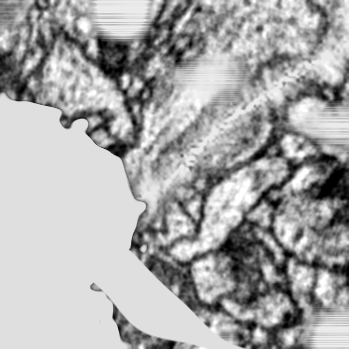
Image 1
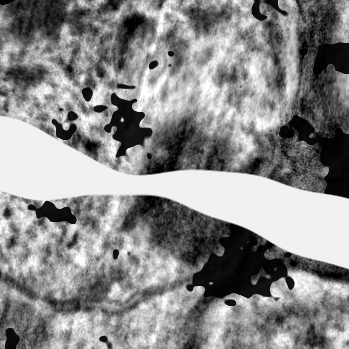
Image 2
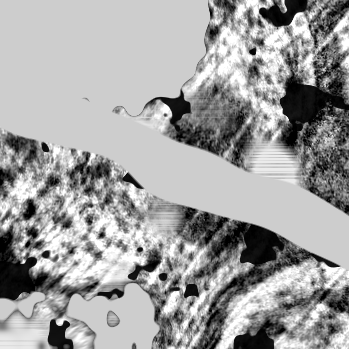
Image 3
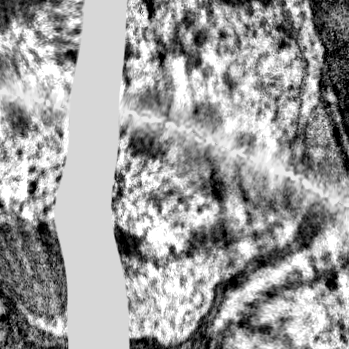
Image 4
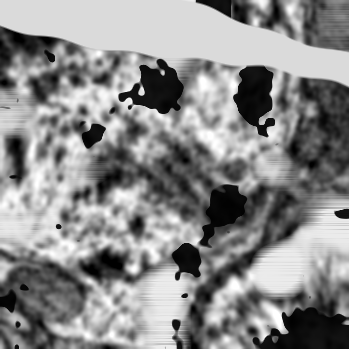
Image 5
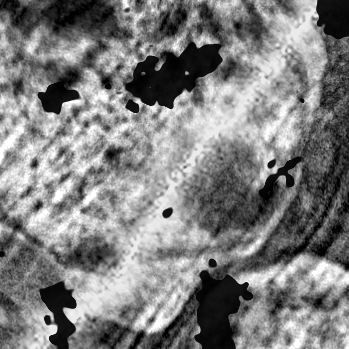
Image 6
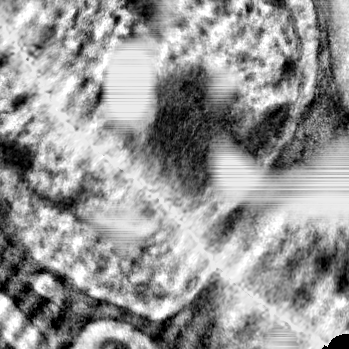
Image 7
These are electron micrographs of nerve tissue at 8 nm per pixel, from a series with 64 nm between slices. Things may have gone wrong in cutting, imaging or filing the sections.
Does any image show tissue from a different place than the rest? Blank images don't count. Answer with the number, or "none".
1

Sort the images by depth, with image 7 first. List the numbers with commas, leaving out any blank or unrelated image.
7, 3, 2, 6, 5, 4

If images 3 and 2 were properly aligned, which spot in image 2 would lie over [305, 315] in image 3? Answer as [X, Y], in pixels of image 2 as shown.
[271, 343]

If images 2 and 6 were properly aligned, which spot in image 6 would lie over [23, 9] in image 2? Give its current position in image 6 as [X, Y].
[67, 0]

